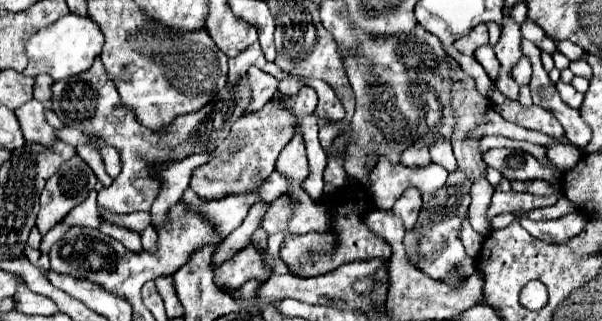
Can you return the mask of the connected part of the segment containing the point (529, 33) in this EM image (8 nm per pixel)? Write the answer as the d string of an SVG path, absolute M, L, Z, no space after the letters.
M522 23L522 35L524 35L526 39L530 39L532 43L536 43L536 41L544 39L546 33L544 33L536 23Z

